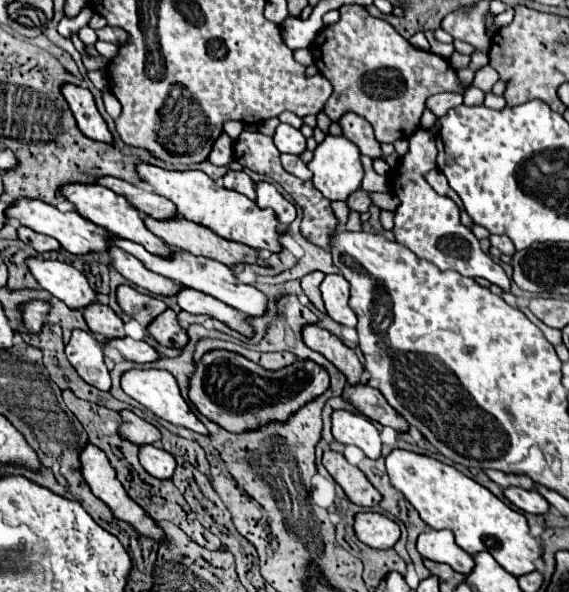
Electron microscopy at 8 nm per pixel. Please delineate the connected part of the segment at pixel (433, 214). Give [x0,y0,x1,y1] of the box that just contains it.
[389,129,509,291]

